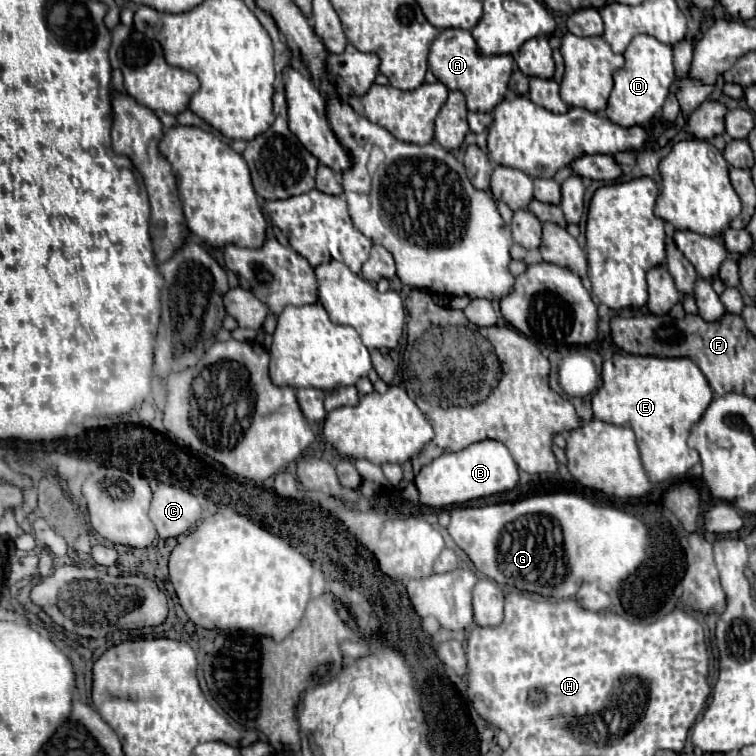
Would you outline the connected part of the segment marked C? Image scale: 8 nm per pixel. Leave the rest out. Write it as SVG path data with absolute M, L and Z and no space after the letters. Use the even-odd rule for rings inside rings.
M159 483L153 491L149 517L161 539L187 533L201 515L201 505L195 495L185 489Z

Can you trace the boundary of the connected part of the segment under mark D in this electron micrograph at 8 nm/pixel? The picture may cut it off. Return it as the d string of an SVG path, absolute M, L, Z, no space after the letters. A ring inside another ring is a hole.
M637 35L625 51L625 67L615 73L615 85L605 109L605 115L619 127L643 127L653 121L663 109L663 103L673 87L673 47L657 41L651 35Z

